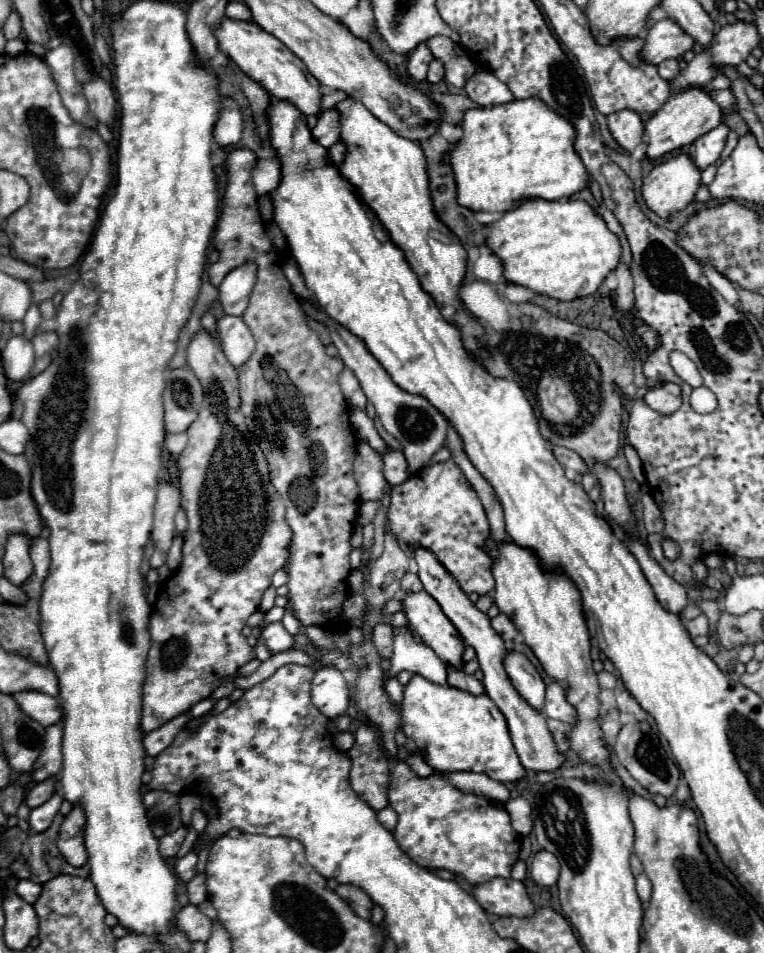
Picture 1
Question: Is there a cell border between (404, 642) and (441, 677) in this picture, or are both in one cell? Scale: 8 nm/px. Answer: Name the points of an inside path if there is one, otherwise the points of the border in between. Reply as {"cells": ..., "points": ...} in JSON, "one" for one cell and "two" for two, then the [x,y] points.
{"cells":"one","points":[[417,657]]}

